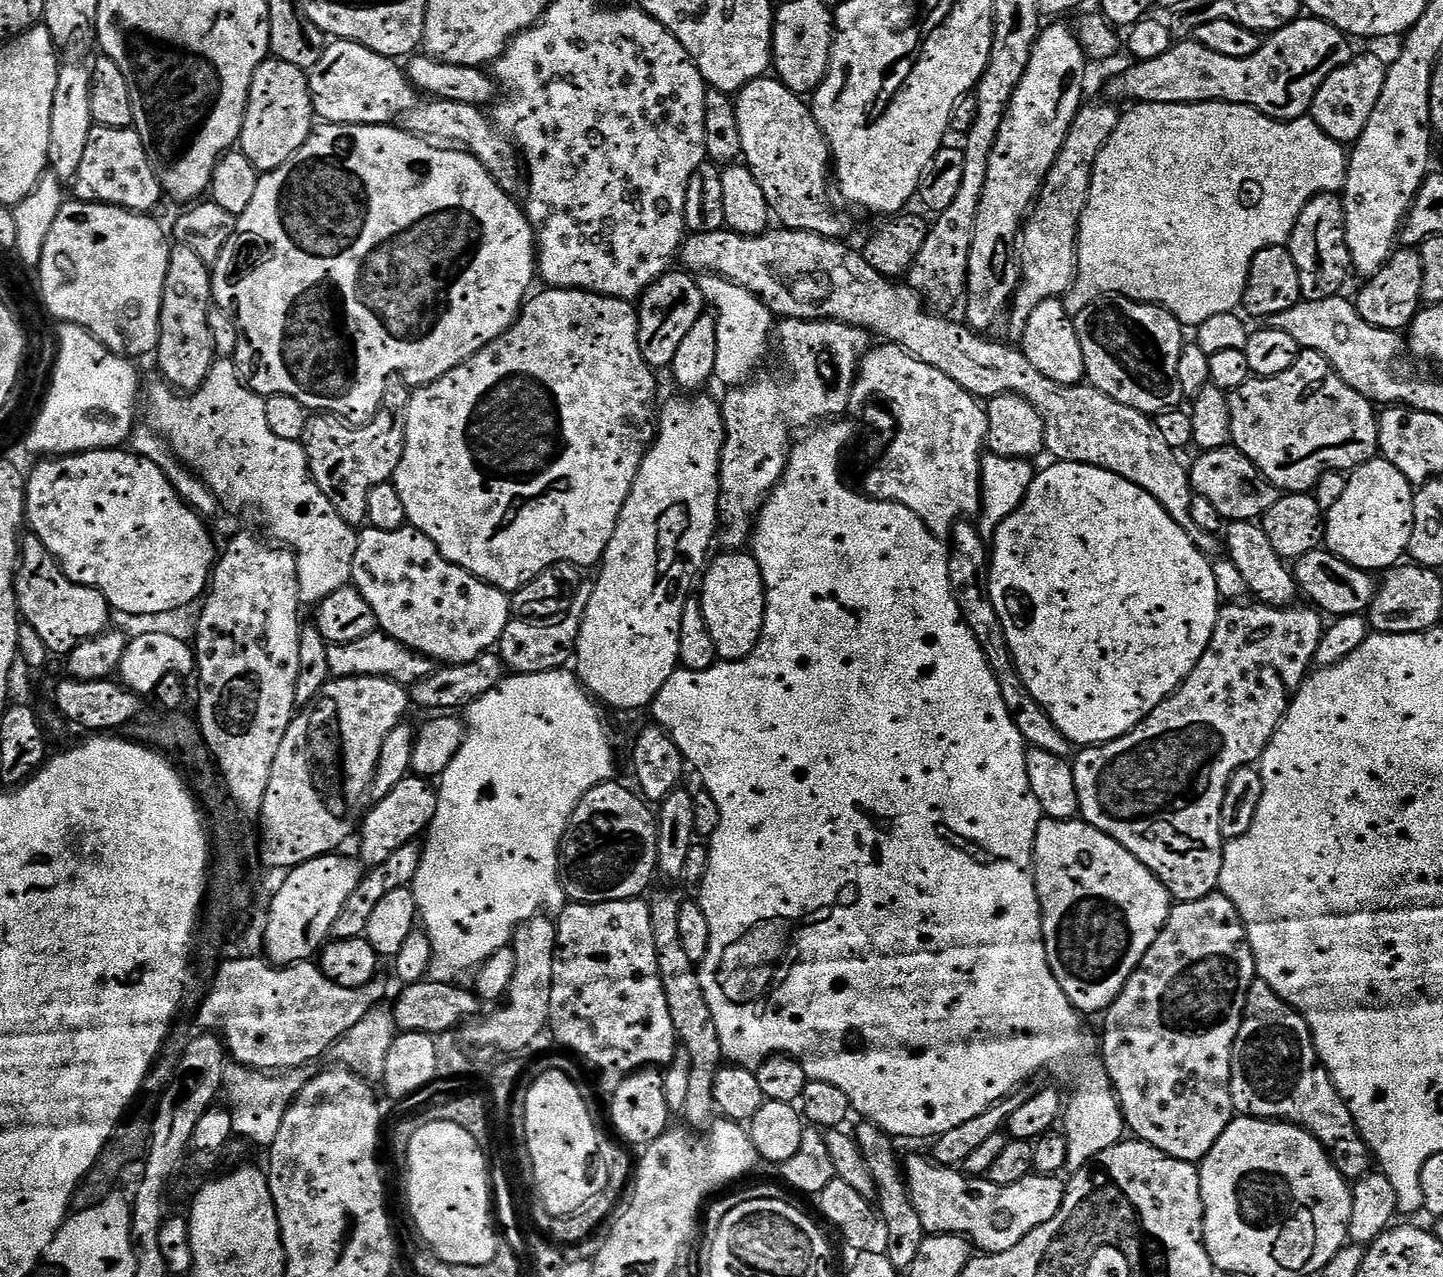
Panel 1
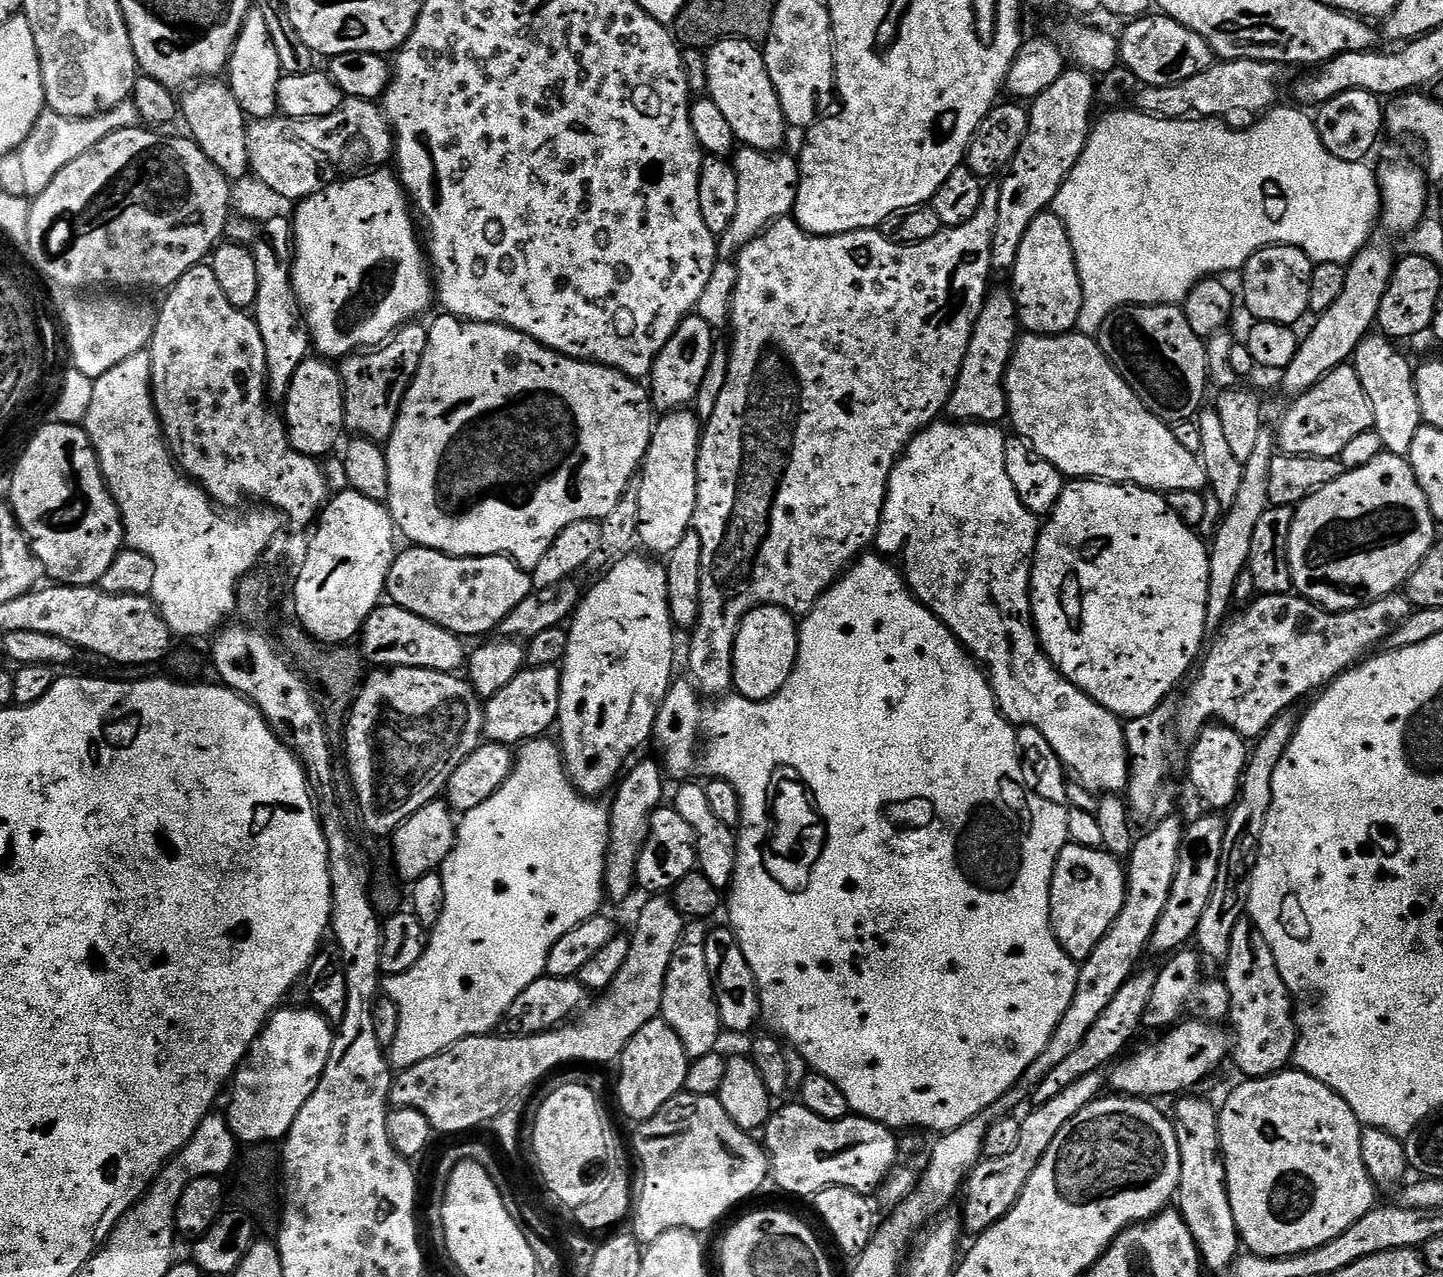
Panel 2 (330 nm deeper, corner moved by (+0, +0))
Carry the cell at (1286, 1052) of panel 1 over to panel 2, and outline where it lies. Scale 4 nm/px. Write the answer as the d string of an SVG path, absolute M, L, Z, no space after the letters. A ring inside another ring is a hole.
M1245 918L1234 926L1228 959L1223 961L1222 968L1222 979L1228 991L1228 1020L1234 1037L1234 1060L1236 1056L1241 1077L1272 1076L1285 1071L1296 1048L1298 1035L1294 1001L1278 970L1270 942L1262 938L1262 930L1258 930L1254 921Z

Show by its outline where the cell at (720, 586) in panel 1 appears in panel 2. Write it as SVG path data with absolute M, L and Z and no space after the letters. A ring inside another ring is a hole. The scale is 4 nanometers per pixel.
M763 604L761 608L751 608L738 626L738 634L732 651L732 687L747 700L769 700L786 686L790 674L796 665L800 649L800 634L797 617L785 608L773 604Z

